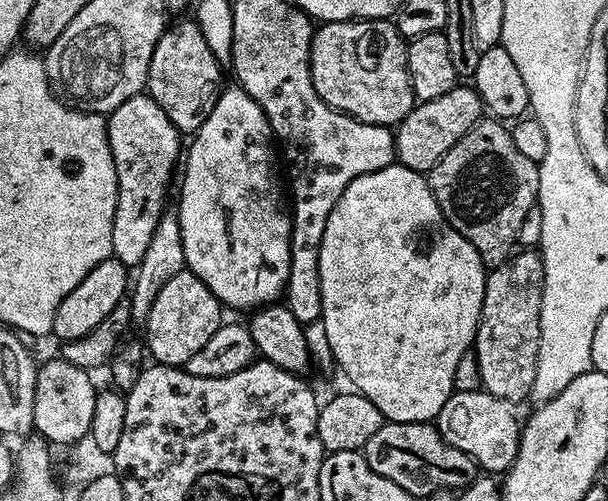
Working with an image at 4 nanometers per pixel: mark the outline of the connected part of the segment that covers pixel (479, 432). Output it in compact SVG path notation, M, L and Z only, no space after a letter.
M459 388L452 391L435 419L435 425L447 443L470 456L484 473L497 476L506 473L519 451L521 422L513 410L512 403L493 397L481 388Z

